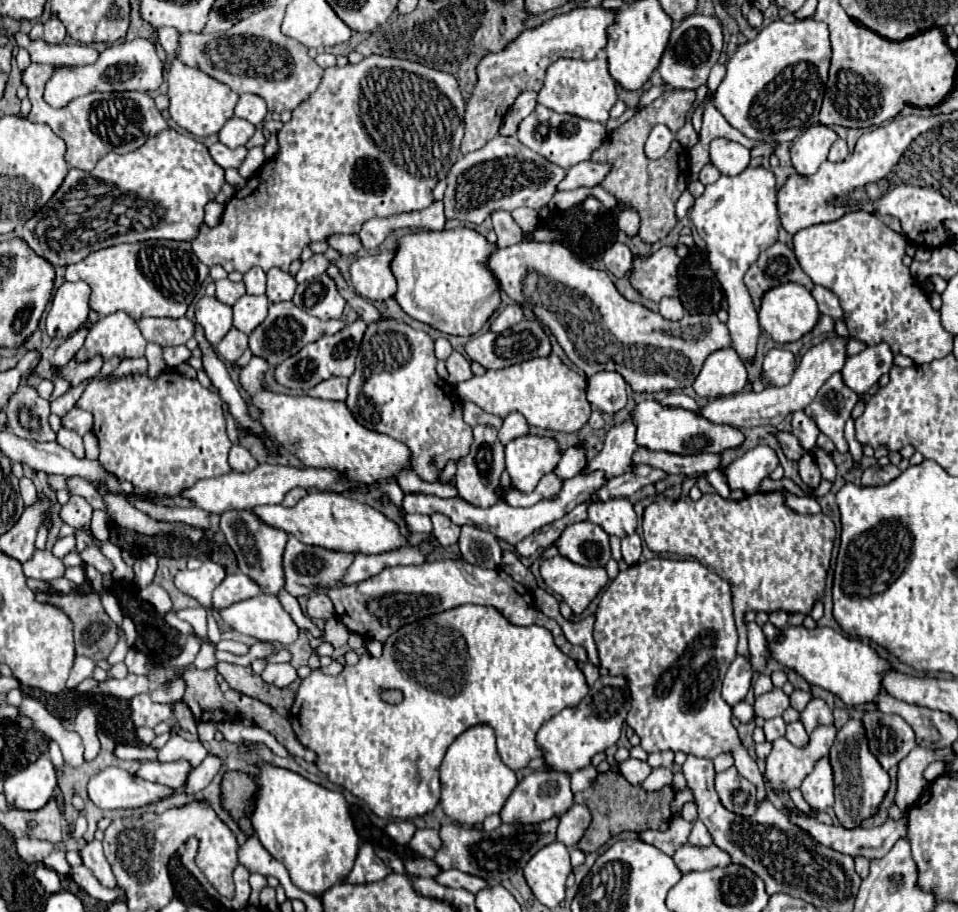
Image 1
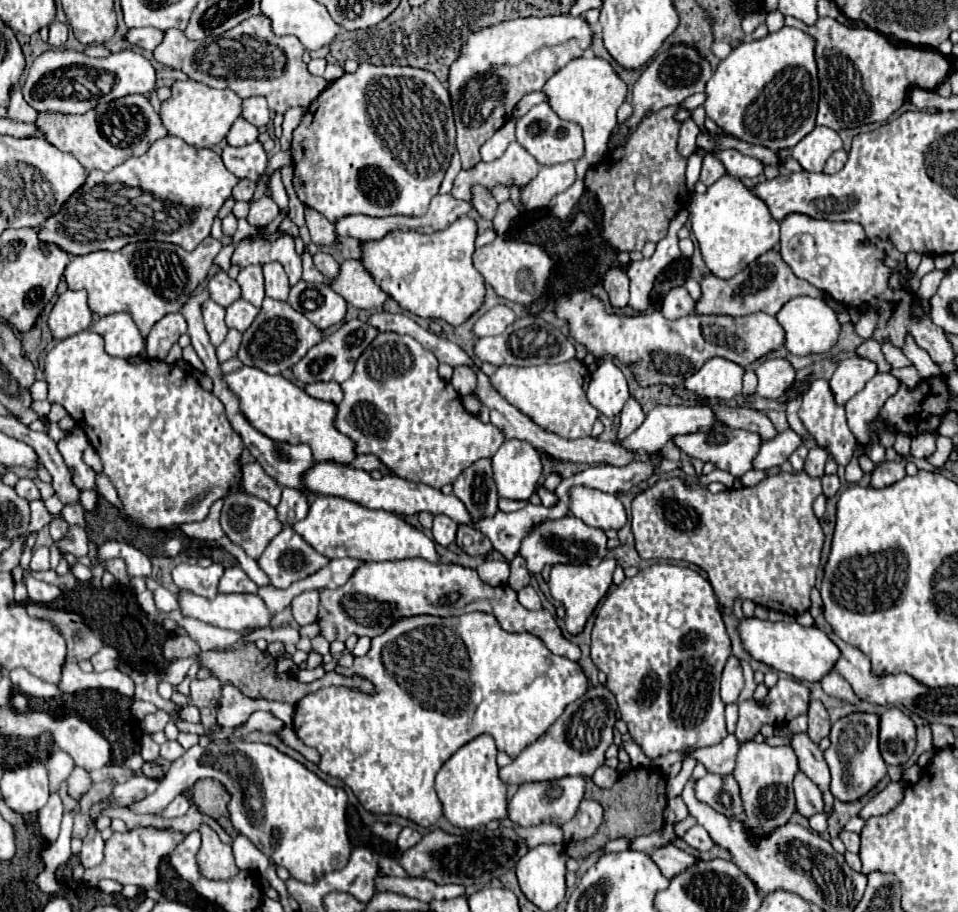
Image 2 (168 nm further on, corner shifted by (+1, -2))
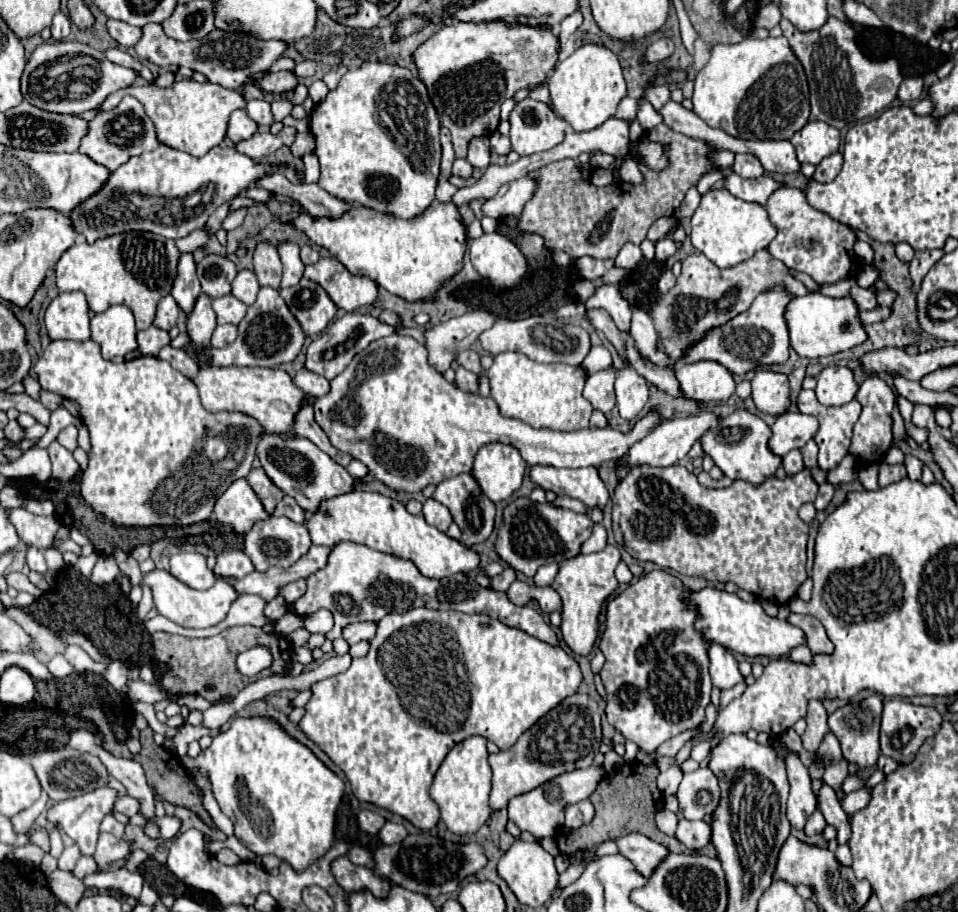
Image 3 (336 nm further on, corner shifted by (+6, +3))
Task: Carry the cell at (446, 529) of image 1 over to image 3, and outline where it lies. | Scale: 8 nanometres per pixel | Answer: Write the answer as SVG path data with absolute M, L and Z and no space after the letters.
M433 498L425 500L425 504L423 504L423 518L427 520L427 524L435 526L441 532L447 532L449 524L453 522L451 520L451 512L447 510L447 506L443 506L441 502L437 502Z

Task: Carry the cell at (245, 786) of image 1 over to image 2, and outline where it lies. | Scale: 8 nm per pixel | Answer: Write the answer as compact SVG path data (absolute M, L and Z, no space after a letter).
M202 779L196 781L188 791L186 791L192 799L192 803L206 815L214 817L232 837L238 835L238 831L234 829L232 821L230 821L230 813L228 813L228 801L230 801L230 793L224 789L224 785L216 779Z

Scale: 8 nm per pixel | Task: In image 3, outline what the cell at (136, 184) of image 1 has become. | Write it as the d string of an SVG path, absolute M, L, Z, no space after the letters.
M159 144L153 152L135 156L113 172L109 184L97 196L91 196L69 216L87 242L129 230L147 230L165 238L181 238L203 228L207 218L225 202L233 200L265 174L277 168L269 162L257 162L235 148L213 148L201 158Z

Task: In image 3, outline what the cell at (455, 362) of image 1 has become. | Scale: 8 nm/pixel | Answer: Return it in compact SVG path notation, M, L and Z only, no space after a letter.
M463 366L457 368L457 376L455 376L455 384L463 390L463 392L477 392L479 390L479 380L477 374L465 370Z

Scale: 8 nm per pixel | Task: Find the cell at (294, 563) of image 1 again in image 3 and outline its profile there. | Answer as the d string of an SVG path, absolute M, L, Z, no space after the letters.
M269 516L251 526L251 530L243 536L243 546L245 546L243 548L245 554L253 562L255 570L263 572L265 568L271 568L271 566L283 566L283 568L293 566L309 550L311 538L309 538L309 530L303 524L297 524L285 516L281 516L281 518Z

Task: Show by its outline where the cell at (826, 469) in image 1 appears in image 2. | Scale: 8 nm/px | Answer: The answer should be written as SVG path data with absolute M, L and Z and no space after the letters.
M824 475L824 477L822 477L822 487L824 487L824 495L826 495L826 497L836 495L836 491L838 491L838 487L840 487L838 475Z

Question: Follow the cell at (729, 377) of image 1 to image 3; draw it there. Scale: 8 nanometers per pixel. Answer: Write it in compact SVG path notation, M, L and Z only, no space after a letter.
M693 362L675 370L679 390L683 398L701 404L725 402L735 392L733 374L717 362Z

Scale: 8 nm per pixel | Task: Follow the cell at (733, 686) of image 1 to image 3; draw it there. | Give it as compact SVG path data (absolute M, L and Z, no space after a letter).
M711 644L709 662L711 662L709 674L711 674L713 686L725 690L725 688L733 688L737 682L743 680L739 668L737 668L737 660L727 648L723 648L719 644Z

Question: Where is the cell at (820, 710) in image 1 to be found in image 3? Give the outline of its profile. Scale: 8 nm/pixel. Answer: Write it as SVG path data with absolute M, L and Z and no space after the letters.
M811 700L807 710L807 730L803 734L803 748L815 754L827 732L829 732L827 712L819 700Z

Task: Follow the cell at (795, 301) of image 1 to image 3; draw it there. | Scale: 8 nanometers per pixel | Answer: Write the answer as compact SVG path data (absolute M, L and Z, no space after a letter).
M805 294L799 298L793 298L785 312L785 320L789 324L791 334L791 348L799 356L807 358L819 358L819 356L831 356L843 350L849 350L853 346L859 346L867 340L865 326L859 318L859 308L853 298L829 298L823 294Z

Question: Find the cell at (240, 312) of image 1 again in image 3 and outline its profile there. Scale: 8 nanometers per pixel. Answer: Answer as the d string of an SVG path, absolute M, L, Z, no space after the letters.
M227 294L213 300L213 310L217 314L217 324L239 324L247 312L247 306L235 296Z

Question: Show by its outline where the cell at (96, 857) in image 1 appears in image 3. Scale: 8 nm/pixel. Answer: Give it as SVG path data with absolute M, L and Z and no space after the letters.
M97 788L77 798L53 804L47 810L47 820L59 826L67 836L71 836L85 856L93 856L99 836L99 824L103 816L111 812L115 800L117 792L113 788Z

